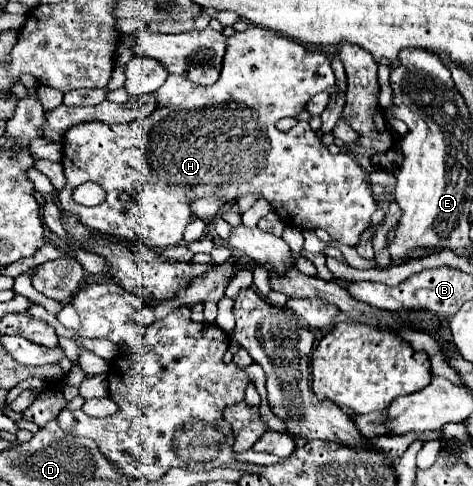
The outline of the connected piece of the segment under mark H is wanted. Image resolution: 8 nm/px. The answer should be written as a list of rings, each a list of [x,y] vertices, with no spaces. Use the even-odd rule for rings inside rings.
[[[248,25],[244,33],[228,37],[220,79],[214,85],[204,87],[184,81],[180,75],[170,75],[154,92],[158,107],[150,117],[122,125],[86,121],[70,127],[62,139],[62,165],[68,183],[58,191],[58,205],[90,229],[120,239],[138,239],[154,251],[164,251],[182,243],[184,229],[192,217],[190,203],[194,199],[218,195],[226,205],[232,205],[236,199],[254,193],[264,197],[286,225],[302,231],[324,229],[332,239],[352,247],[358,243],[360,233],[370,225],[372,211],[376,209],[366,173],[352,155],[344,151],[340,157],[330,155],[304,121],[298,121],[288,133],[276,129],[276,121],[282,117],[298,117],[306,109],[310,97],[322,91],[332,91],[332,85],[334,71],[324,51],[308,49],[264,27]],[[86,181],[94,181],[106,191],[106,201],[102,205],[84,207],[72,201],[74,187]],[[122,193],[128,193],[130,199],[120,201]]]

